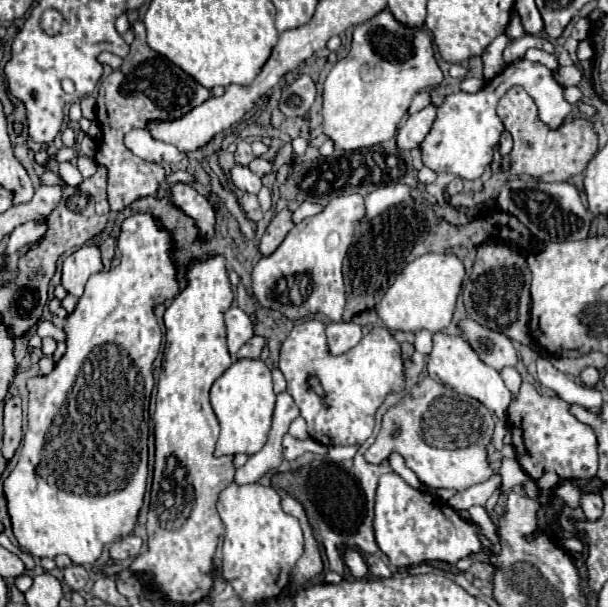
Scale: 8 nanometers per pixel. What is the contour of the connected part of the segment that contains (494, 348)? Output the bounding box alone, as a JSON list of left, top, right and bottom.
[461,319,517,371]

